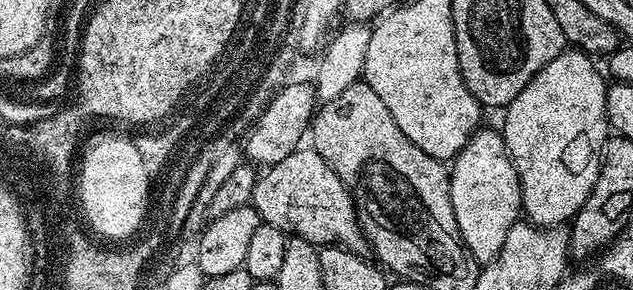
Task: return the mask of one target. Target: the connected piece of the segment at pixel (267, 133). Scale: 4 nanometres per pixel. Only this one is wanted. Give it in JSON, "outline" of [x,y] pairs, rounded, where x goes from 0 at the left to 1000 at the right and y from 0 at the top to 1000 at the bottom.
{"outline":[[[461,279],[444,307],[438,303],[422,338],[420,355],[423,366],[412,383],[411,407],[400,424],[398,448],[389,459],[382,486],[384,538],[404,576],[425,576],[444,562],[445,548],[476,510],[479,486],[474,483],[479,472],[482,483],[502,376],[499,297],[488,283],[485,293],[480,279]]]}

